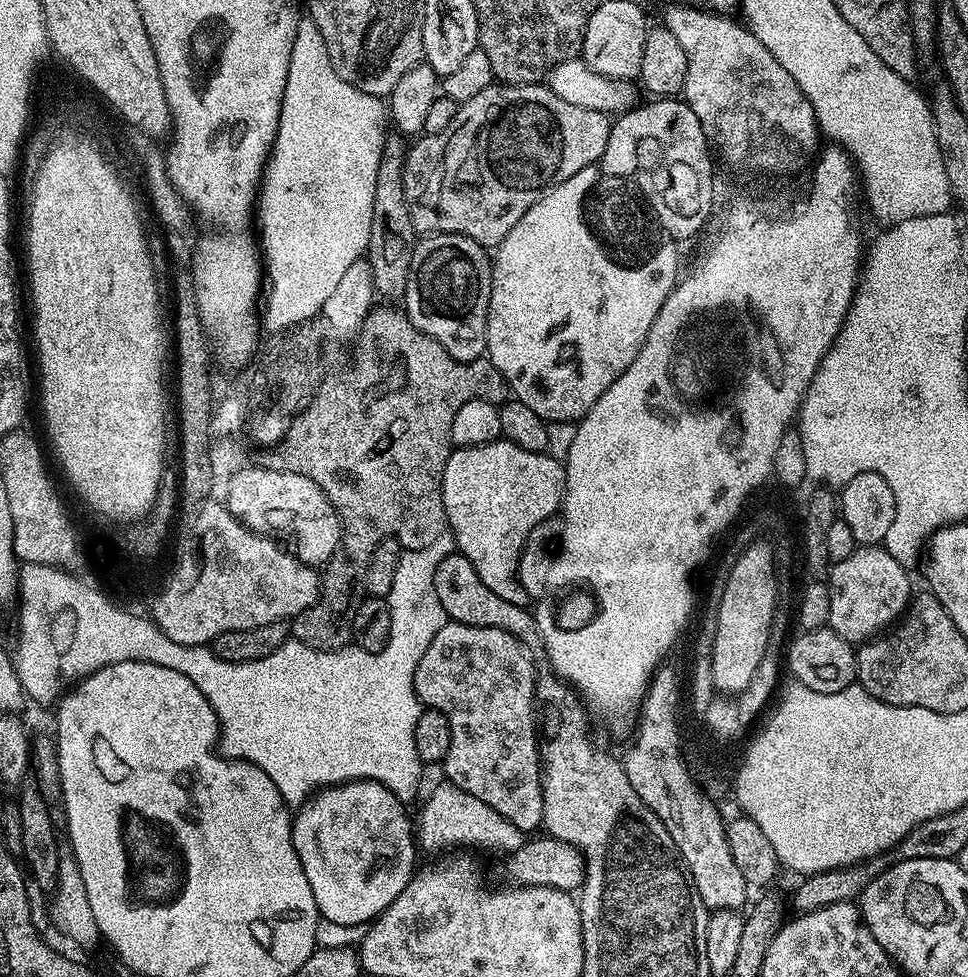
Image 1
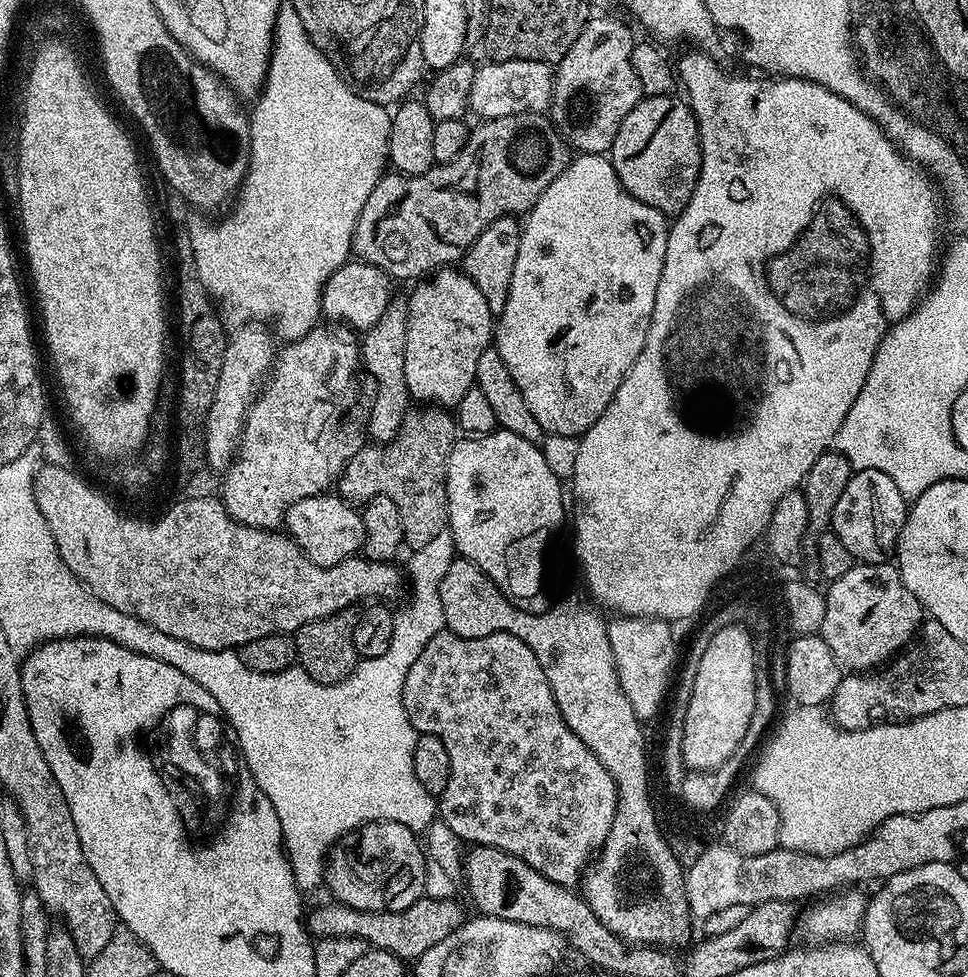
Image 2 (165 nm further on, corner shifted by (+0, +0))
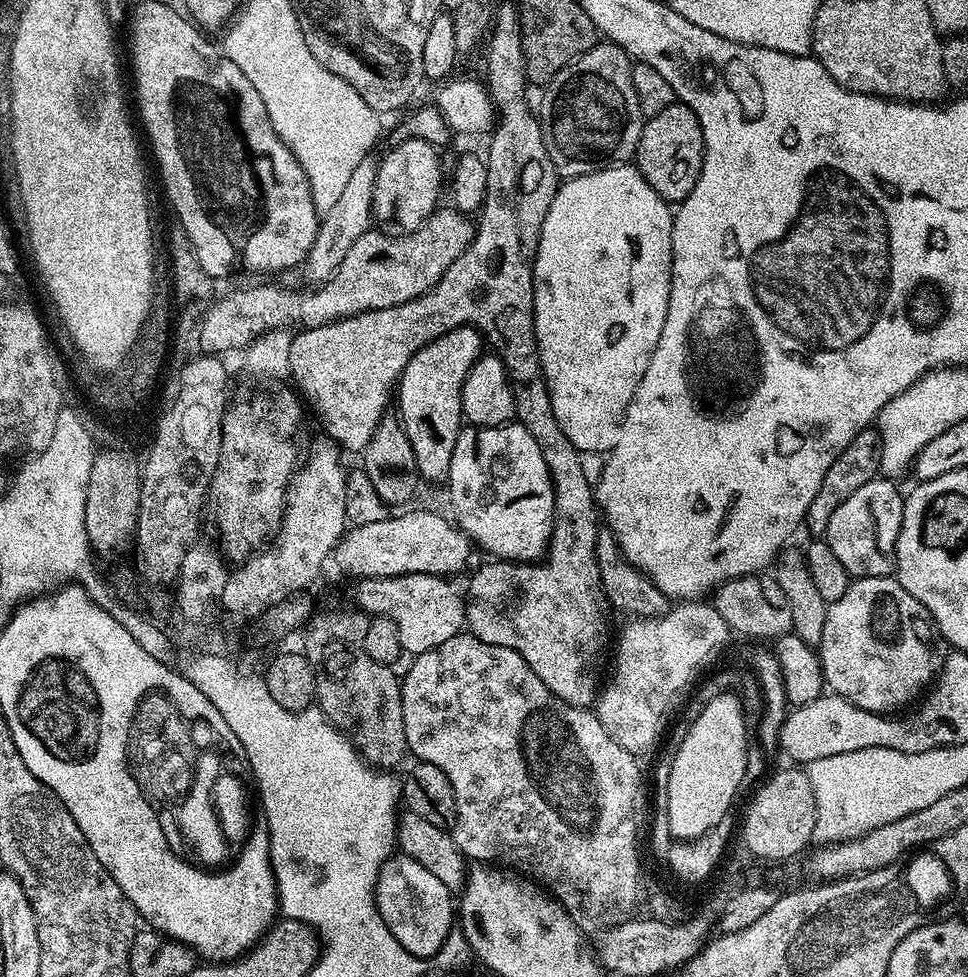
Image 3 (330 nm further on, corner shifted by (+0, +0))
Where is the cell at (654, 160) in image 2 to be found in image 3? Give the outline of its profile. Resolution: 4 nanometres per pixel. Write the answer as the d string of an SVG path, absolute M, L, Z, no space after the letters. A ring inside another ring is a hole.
M679 102L666 106L658 114L647 117L644 122L644 129L640 135L640 141L636 147L634 157L635 167L650 182L650 186L666 202L679 202L688 197L690 190L694 190L694 182L698 182L698 174L704 165L704 139L702 138L702 126L698 118L685 104Z

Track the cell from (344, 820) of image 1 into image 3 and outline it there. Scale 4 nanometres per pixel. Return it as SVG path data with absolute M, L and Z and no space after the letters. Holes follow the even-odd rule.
M393 854L381 865L376 879L376 905L390 934L394 934L401 946L415 956L439 954L448 932L454 928L453 893L442 886L430 870L403 854Z

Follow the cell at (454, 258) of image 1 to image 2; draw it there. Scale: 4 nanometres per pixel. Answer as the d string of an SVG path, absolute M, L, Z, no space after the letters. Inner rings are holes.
M455 267L437 268L423 282L417 283L412 297L406 300L408 321L406 322L406 366L404 377L409 397L413 401L425 400L428 406L455 406L466 390L476 382L476 368L484 352L489 351L494 340L494 314L478 286L463 270Z

